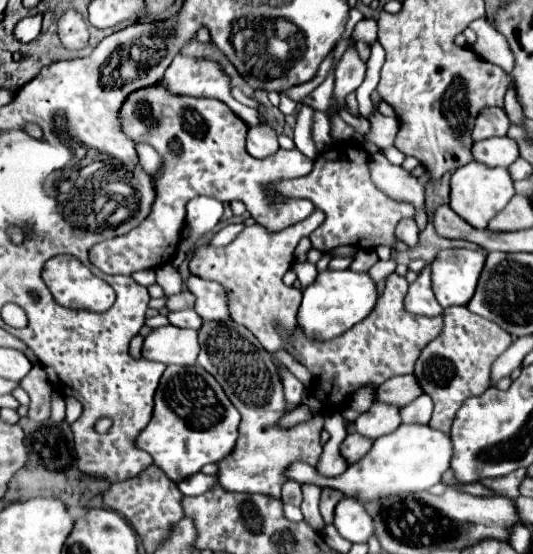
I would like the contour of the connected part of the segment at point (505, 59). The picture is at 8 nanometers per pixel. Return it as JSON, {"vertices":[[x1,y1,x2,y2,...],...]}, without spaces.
{"vertices":[[483,18,471,22,469,28,477,32,477,42,471,48,481,58,489,60,491,64,497,64,497,66,505,68,505,72,511,74,511,70,513,70,513,54,509,52,507,40,501,38,499,32,495,32,493,26,487,20,483,20]]}

